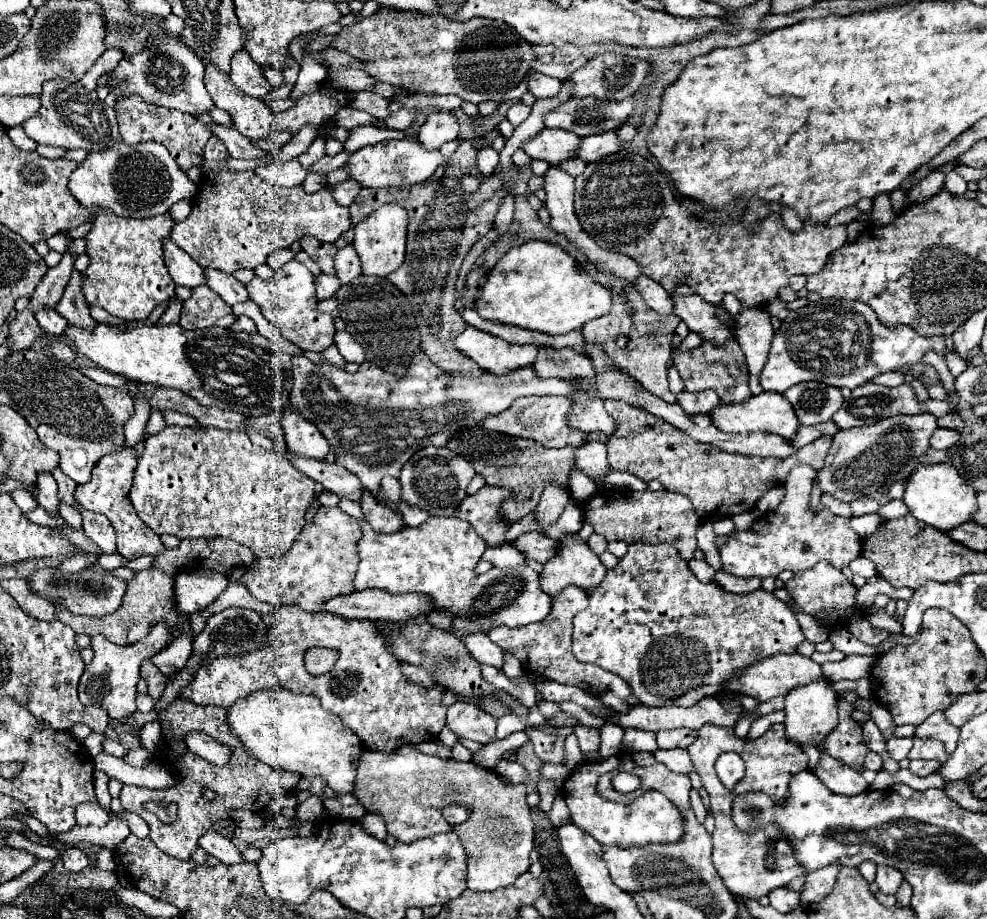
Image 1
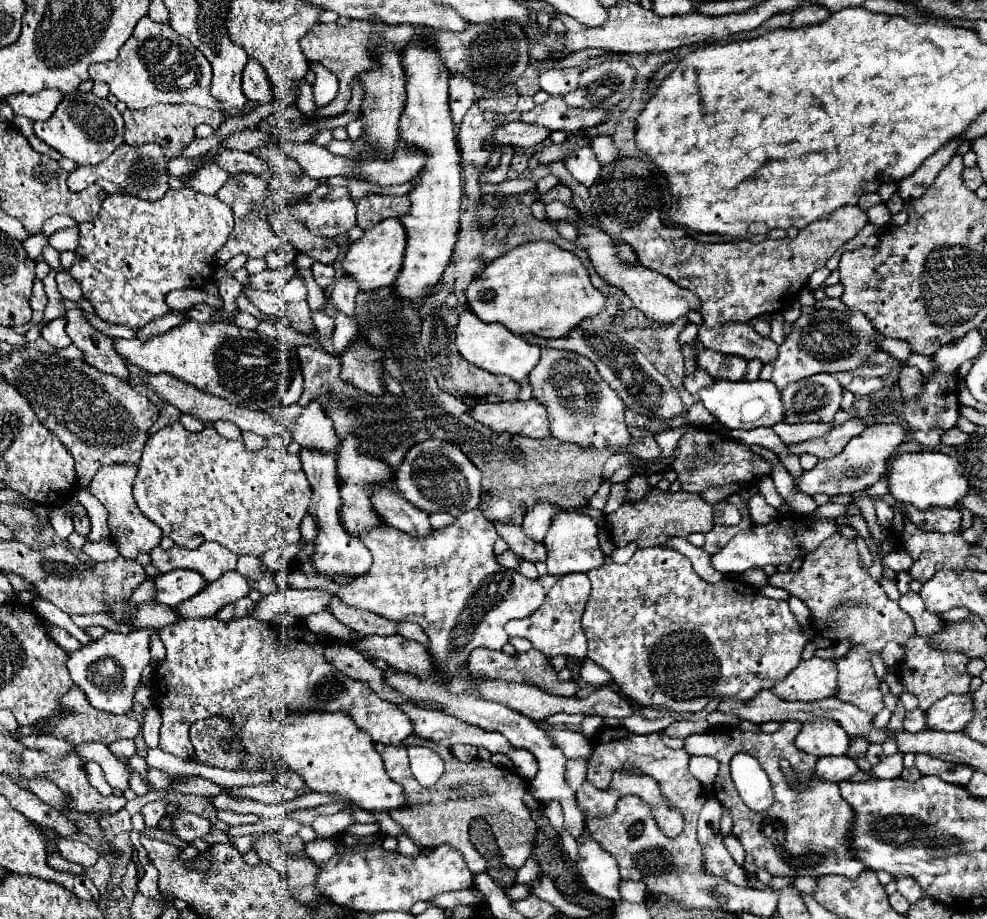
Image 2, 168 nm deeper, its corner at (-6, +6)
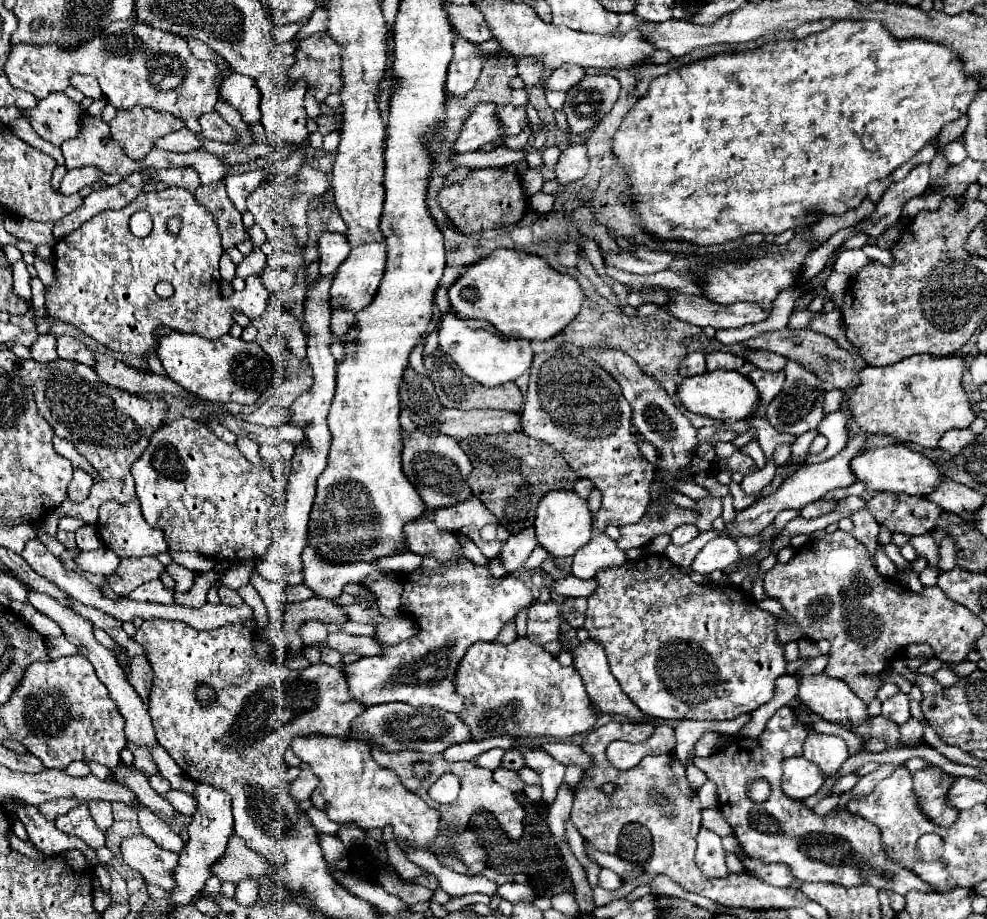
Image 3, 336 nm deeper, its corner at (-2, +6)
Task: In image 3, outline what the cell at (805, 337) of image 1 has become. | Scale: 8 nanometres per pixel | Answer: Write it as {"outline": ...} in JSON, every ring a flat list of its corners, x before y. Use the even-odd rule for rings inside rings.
{"outline":[[755,369,747,377,755,383,759,395,763,397,761,405,767,405,783,389,786,380,785,371,763,371,763,369]]}

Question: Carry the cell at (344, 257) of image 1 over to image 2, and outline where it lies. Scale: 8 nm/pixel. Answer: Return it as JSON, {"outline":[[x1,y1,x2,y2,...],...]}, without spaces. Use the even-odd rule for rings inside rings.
{"outline":[[341,275,331,289,331,303,335,305,337,311,341,311,349,319,353,319,353,315,355,315,355,295,357,293,359,293,359,285,351,277]]}

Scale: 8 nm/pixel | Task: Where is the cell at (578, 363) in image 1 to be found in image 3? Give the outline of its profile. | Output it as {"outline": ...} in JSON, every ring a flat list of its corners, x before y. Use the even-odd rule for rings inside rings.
{"outline":[[563,349,535,355,523,405,523,431,529,437,553,445,557,451,561,451,561,455,567,459,571,469,577,471,579,477,587,477,595,483,603,497,603,507,597,513,593,527,597,527,599,531,603,531,607,525,621,527,637,523,645,515,651,501,649,489,655,477,653,465,639,453,639,445,631,435,631,407,623,399,621,387,591,357,585,357,581,353,569,353]]}

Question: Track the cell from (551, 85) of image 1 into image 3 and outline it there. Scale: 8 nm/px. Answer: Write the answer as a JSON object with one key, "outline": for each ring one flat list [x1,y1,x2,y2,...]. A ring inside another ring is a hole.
{"outline":[[579,65,559,67,559,69,549,73,549,77,541,83,541,87,545,91,569,91,575,83,581,81,583,75,585,75,585,69]]}

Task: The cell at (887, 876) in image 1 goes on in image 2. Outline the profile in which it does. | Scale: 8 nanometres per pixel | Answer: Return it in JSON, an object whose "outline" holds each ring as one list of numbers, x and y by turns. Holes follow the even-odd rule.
{"outline":[[901,877,897,881,897,891,909,901,909,903,917,903,921,899,925,899,927,895,923,895,923,889,911,879,911,877]]}

